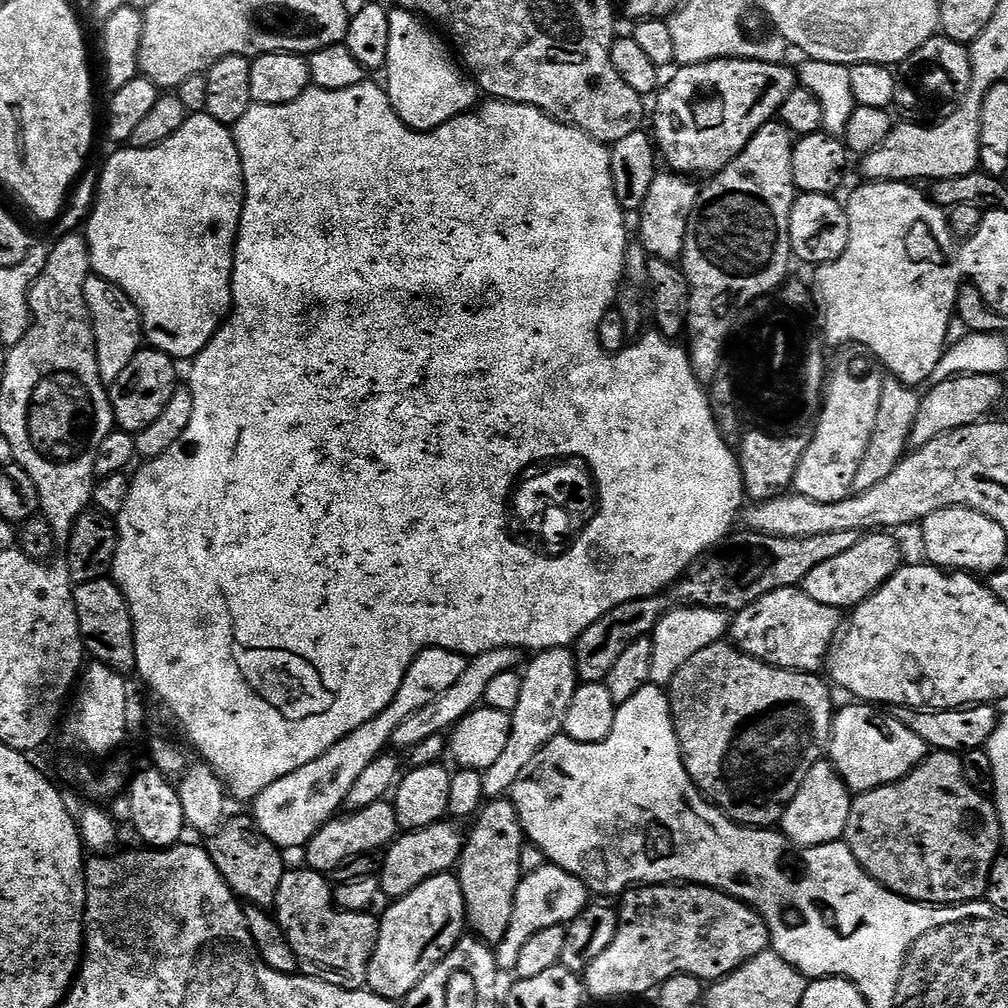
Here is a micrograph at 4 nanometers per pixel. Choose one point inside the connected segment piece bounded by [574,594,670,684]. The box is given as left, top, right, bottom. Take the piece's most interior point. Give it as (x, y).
(596, 650)

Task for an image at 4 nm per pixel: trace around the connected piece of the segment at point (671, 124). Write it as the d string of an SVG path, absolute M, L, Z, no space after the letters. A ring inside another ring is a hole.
M741 59L677 67L655 93L656 113L650 116L654 143L663 163L665 160L673 173L689 178L717 176L742 154L762 126L777 119L782 102L798 87L797 69L788 67L787 63Z

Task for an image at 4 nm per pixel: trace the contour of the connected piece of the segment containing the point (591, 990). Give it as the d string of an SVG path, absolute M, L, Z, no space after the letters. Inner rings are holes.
M691 882L633 886L619 897L614 940L583 969L582 979L589 997L640 996L651 988L659 989L660 983L675 972L689 972L705 982L721 980L769 948L768 923L764 917L745 900L729 896L721 889Z

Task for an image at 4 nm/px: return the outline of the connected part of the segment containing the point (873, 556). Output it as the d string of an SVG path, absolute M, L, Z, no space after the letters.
M884 530L861 535L860 541L850 546L850 550L830 558L828 562L822 562L822 566L814 566L814 570L806 574L802 585L805 594L815 604L824 604L833 610L852 610L863 600L869 600L902 567L900 548L892 536L895 535Z

